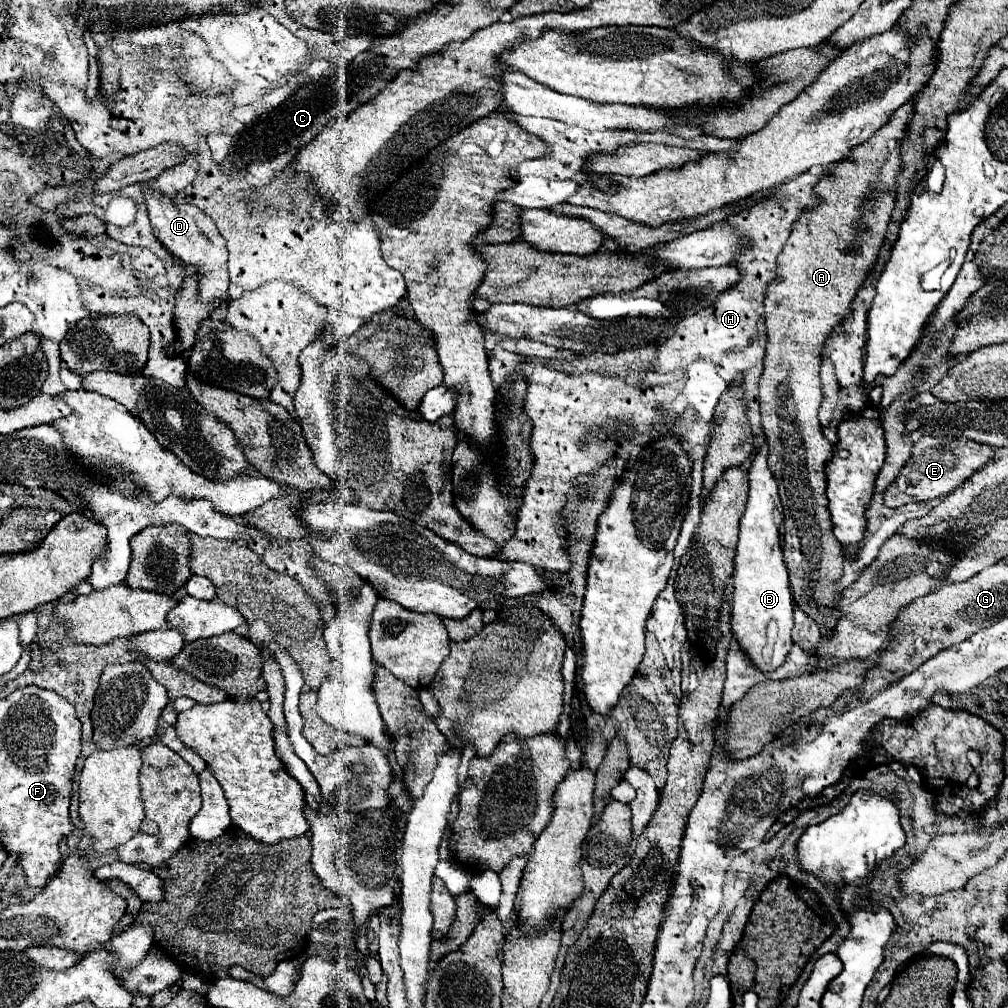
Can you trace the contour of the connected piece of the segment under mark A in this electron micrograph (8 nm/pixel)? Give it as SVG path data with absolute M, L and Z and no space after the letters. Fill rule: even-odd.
M910 103L902 105L886 127L878 129L870 141L850 151L846 161L840 161L830 177L822 179L814 191L820 197L820 205L806 211L794 225L790 239L786 241L782 253L778 255L776 279L766 289L764 315L768 329L766 361L760 379L760 413L762 429L768 443L768 467L778 483L778 495L784 507L784 563L790 575L790 589L796 605L818 623L820 631L826 635L836 627L842 613L836 609L840 593L836 591L842 579L842 547L834 541L832 521L826 497L826 463L834 455L834 447L822 435L818 421L818 407L822 403L822 383L820 383L820 361L826 339L834 327L844 319L844 313L854 303L858 285L862 285L870 265L878 257L878 245L882 245L886 227L890 223L890 189L894 189L894 177L898 175L900 153L898 141L902 141L902 129L906 127L906 117L910 117Z

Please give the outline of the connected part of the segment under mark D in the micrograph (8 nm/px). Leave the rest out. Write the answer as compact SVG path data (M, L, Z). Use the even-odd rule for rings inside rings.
M148 185L148 189L144 189L144 199L146 199L150 223L154 227L154 235L158 237L158 241L174 257L178 257L180 261L186 261L186 265L192 265L200 273L202 301L220 299L226 303L230 299L228 297L228 269L226 269L228 251L226 251L226 241L218 233L214 221L194 205L188 205L188 203L176 205L156 185Z

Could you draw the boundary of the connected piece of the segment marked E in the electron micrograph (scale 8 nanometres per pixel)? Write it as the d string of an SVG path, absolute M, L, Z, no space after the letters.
M924 435L914 443L914 453L908 459L908 463L902 467L902 473L884 491L884 503L888 507L902 507L908 503L920 503L920 501L944 497L950 491L958 489L964 481L968 481L986 463L990 463L994 459L994 453L996 453L996 447L976 443L968 437Z

